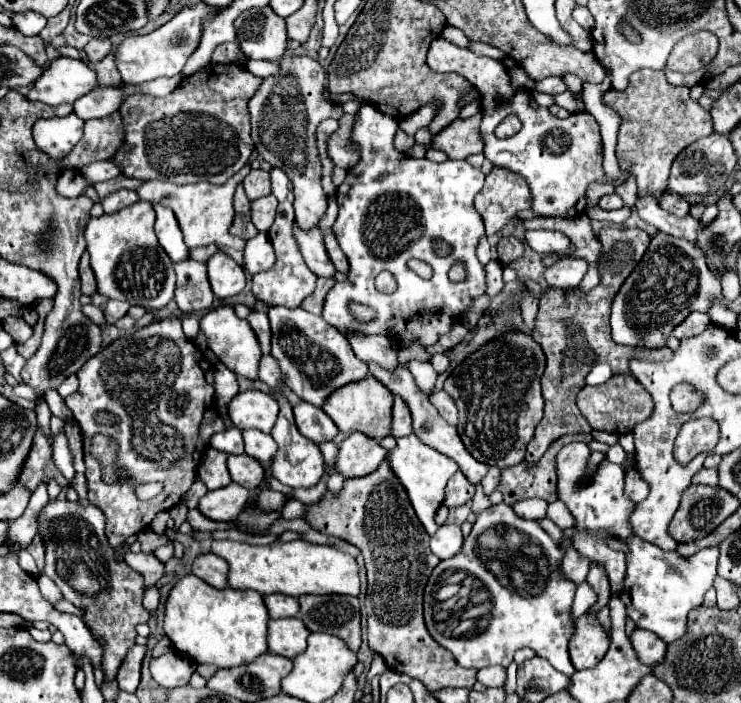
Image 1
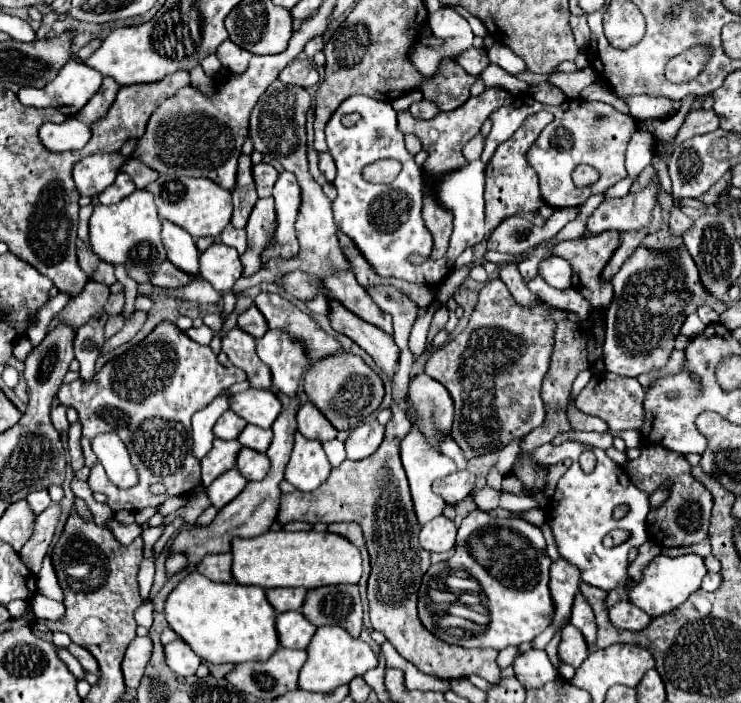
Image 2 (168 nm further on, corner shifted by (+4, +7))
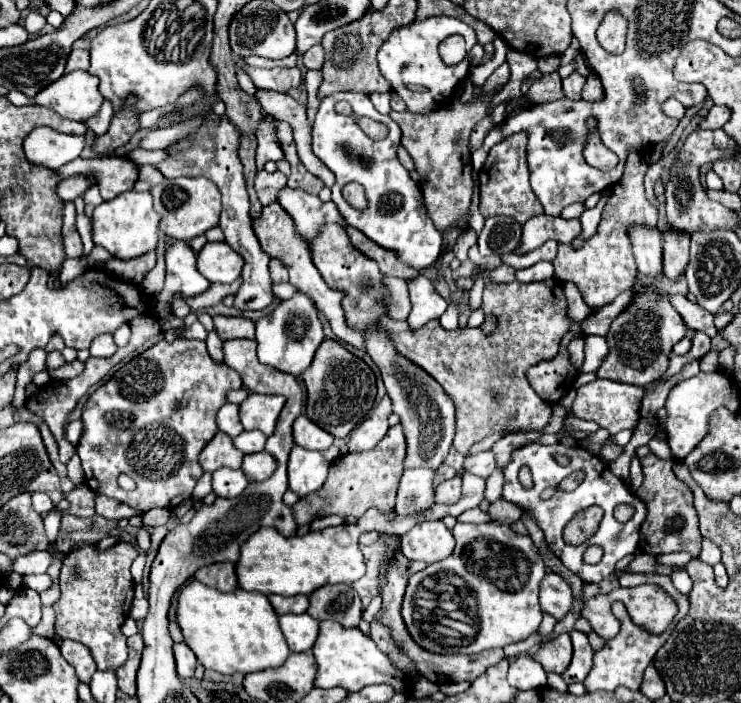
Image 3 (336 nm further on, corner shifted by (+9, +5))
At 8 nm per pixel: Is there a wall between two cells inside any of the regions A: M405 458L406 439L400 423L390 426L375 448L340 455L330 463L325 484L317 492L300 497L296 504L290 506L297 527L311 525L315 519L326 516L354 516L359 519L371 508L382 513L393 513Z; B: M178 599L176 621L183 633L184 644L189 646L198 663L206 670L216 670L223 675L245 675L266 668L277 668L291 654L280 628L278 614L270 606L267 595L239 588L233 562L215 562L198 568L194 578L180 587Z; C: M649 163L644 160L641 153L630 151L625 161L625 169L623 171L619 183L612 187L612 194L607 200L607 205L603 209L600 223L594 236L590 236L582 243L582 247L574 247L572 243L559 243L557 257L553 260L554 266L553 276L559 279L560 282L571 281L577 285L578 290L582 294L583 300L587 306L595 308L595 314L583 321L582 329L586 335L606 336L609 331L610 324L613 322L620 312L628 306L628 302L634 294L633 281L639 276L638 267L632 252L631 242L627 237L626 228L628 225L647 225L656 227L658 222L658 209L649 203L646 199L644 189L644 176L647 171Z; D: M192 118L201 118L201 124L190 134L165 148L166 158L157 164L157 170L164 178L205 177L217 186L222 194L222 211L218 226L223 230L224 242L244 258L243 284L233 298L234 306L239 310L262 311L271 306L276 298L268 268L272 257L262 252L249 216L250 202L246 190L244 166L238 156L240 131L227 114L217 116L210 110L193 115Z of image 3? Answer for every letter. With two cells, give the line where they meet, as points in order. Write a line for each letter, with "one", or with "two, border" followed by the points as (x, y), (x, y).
A: one
B: two, border (194, 578), (220, 591), (231, 591), (238, 587)
C: two, border (632, 288), (627, 288), (602, 307), (595, 308)
D: one

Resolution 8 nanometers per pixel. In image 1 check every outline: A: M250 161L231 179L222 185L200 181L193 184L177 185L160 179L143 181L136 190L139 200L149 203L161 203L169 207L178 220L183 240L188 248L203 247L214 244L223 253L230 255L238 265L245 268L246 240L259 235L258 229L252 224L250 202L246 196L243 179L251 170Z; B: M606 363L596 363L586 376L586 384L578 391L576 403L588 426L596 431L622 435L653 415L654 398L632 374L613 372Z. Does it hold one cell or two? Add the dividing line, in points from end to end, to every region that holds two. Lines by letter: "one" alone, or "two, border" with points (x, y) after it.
A: two, border (242, 182), (235, 188), (232, 196), (234, 216), (228, 230), (234, 236), (245, 240)
B: two, border (614, 374), (600, 384), (587, 385)

